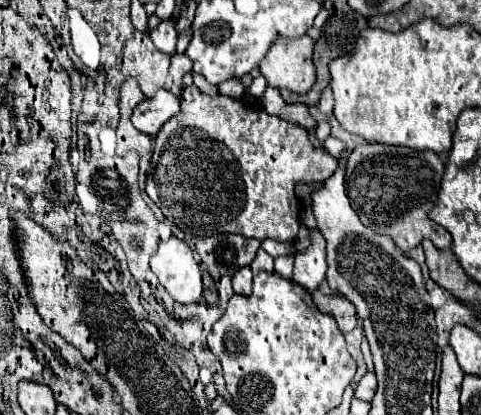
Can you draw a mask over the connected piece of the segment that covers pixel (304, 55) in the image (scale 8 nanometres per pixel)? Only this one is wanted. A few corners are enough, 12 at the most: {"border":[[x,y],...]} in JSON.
{"border":[[276,40],[260,62],[270,86],[306,94],[316,40]]}

